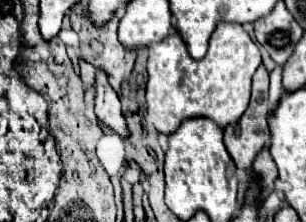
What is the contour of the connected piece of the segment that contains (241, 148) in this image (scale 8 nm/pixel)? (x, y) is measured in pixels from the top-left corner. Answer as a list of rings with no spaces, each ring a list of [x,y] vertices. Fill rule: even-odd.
[[[261,64],[253,76],[253,92],[249,108],[233,126],[225,126],[225,146],[235,166],[243,172],[247,172],[249,166],[253,166],[253,160],[269,142],[267,114],[269,114],[269,72]]]

